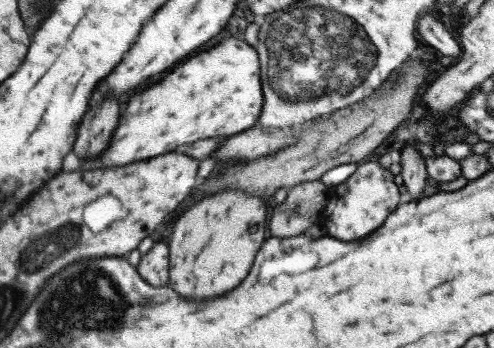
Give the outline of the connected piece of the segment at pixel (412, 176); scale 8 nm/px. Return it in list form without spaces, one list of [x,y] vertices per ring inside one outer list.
[[[419,142],[406,143],[398,151],[400,177],[406,191],[411,195],[411,201],[423,197],[422,192],[428,177],[424,165],[425,158],[415,149],[417,143]]]

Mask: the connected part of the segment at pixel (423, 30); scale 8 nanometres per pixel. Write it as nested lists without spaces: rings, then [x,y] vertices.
[[[422,13],[416,30],[425,40],[425,44],[437,50],[443,57],[459,58],[461,48],[458,48],[455,38],[445,30],[441,21],[434,14]]]

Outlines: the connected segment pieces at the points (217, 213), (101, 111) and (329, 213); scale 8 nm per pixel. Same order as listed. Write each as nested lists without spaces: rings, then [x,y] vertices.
[[[221,189],[209,196],[203,196],[195,204],[173,219],[168,246],[168,286],[187,300],[207,300],[233,290],[247,274],[253,264],[253,256],[263,242],[266,222],[265,205],[258,196],[251,196],[239,189]]]
[[[105,98],[97,100],[97,104],[89,104],[89,110],[83,114],[77,138],[73,142],[73,152],[79,158],[97,156],[109,144],[109,138],[117,126],[119,108],[117,100]]]
[[[366,159],[341,184],[327,194],[326,205],[317,217],[316,224],[327,230],[327,235],[337,240],[357,240],[379,228],[387,215],[399,204],[399,192],[393,175],[382,168],[377,160]]]

